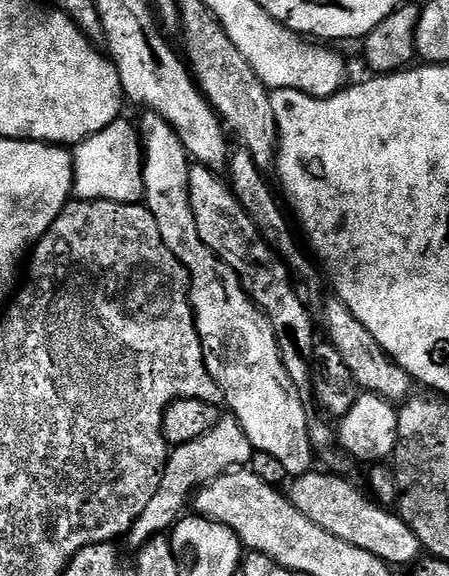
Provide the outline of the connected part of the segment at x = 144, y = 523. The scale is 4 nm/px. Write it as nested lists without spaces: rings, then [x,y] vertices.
[[[231,414],[221,415],[218,426],[214,426],[210,434],[202,434],[202,438],[194,442],[173,447],[168,457],[168,464],[164,468],[164,477],[158,494],[150,498],[150,506],[146,506],[146,510],[142,510],[142,514],[134,522],[131,532],[126,537],[127,543],[132,543],[133,549],[138,550],[146,542],[150,542],[150,538],[165,535],[185,511],[183,508],[187,504],[189,507],[197,490],[223,476],[225,472],[251,465],[253,451],[250,438],[246,438],[242,426]]]

